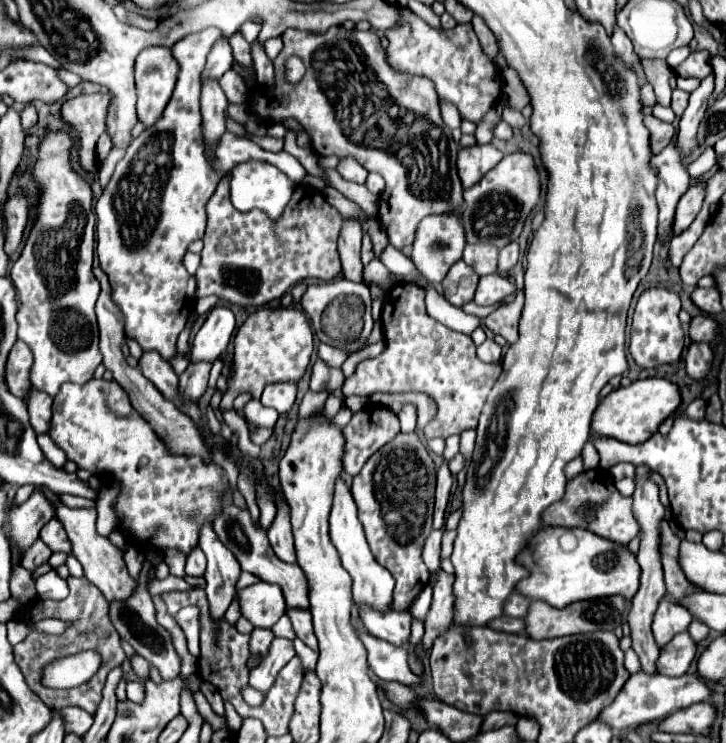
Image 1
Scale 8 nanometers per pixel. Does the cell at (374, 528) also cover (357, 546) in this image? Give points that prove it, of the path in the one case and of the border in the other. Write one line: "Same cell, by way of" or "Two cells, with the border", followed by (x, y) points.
Two cells, with the border (350, 488), (353, 500), (357, 505), (358, 517), (363, 525), (369, 548), (375, 560), (393, 575), (396, 585)

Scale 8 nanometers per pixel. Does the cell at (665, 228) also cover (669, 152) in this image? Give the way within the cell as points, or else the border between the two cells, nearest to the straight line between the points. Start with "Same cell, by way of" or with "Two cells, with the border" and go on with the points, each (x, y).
Same cell, by way of (672, 197)

